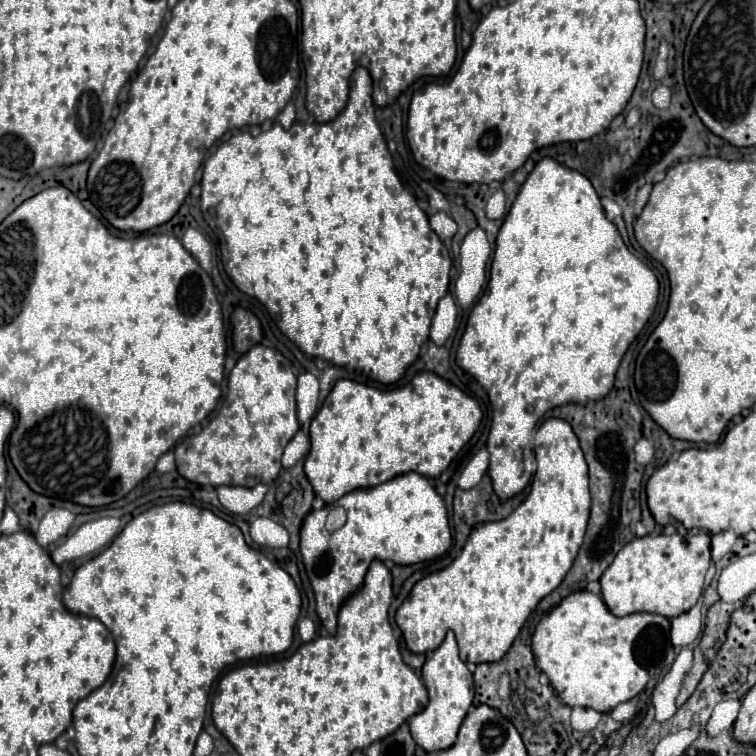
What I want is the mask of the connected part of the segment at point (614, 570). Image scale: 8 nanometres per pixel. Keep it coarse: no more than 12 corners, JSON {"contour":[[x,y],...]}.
{"contour":[[710,536],[634,538],[600,578],[618,618],[674,618],[704,590]]}

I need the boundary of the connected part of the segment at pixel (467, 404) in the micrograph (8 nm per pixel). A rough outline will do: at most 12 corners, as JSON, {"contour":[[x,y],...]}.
{"contour":[[434,372],[338,380],[304,470],[326,504],[436,478],[480,404]]}

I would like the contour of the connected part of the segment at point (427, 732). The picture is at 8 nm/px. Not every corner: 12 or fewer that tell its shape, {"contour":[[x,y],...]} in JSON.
{"contour":[[454,632],[428,654],[428,704],[410,718],[426,752],[446,750],[474,698]]}

